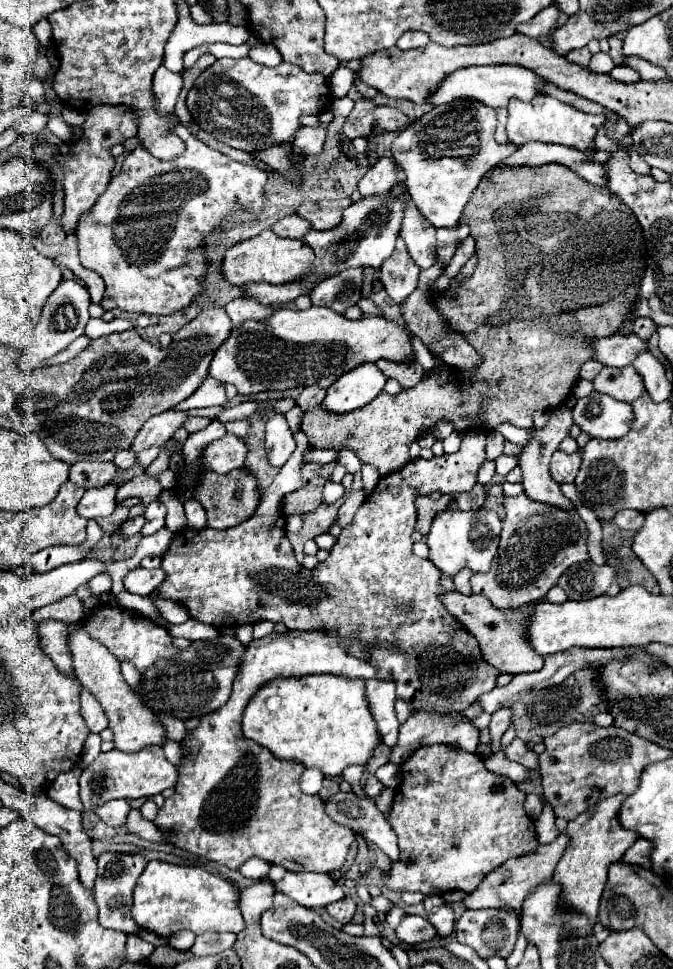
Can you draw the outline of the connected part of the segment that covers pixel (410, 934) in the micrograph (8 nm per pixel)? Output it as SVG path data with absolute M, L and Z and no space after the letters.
M406 916L398 928L396 928L396 936L398 940L402 940L404 944L422 944L422 942L430 942L436 938L436 930L434 926L422 918L422 916Z

